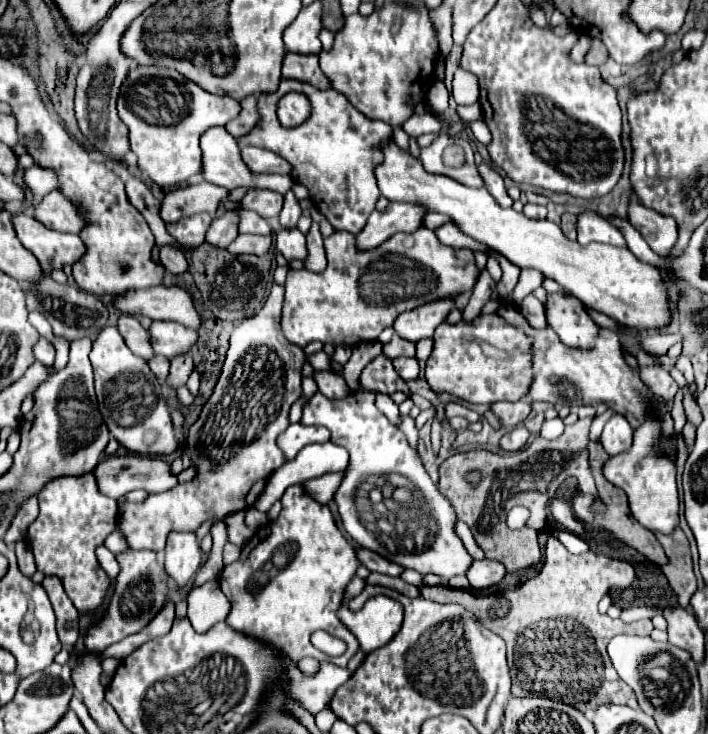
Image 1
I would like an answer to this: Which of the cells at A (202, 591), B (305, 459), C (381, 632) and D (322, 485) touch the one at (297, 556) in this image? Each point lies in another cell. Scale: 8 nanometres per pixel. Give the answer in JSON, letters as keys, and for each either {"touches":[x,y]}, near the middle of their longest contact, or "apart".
{"A":{"touches":[225,597]},"B":{"touches":[287,488]},"C":{"touches":[346,627]},"D":{"touches":[311,497]}}

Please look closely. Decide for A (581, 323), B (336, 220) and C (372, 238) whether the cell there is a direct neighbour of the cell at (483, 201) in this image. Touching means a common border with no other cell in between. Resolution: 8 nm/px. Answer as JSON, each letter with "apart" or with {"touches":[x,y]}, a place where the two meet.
{"A":{"touches":[579,300]},"B":{"touches":[378,165]},"C":{"touches":[411,201]}}

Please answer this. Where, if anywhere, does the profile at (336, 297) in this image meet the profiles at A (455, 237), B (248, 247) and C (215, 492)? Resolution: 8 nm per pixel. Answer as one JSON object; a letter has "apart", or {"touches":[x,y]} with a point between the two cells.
{"A":{"touches":[450,245]},"B":"apart","C":{"touches":[280,323]}}

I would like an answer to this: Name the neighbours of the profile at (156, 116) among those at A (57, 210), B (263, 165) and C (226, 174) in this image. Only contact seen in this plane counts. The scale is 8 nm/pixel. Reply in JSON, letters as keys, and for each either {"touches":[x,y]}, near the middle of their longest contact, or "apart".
{"A":"apart","B":"apart","C":{"touches":[199,144]}}

